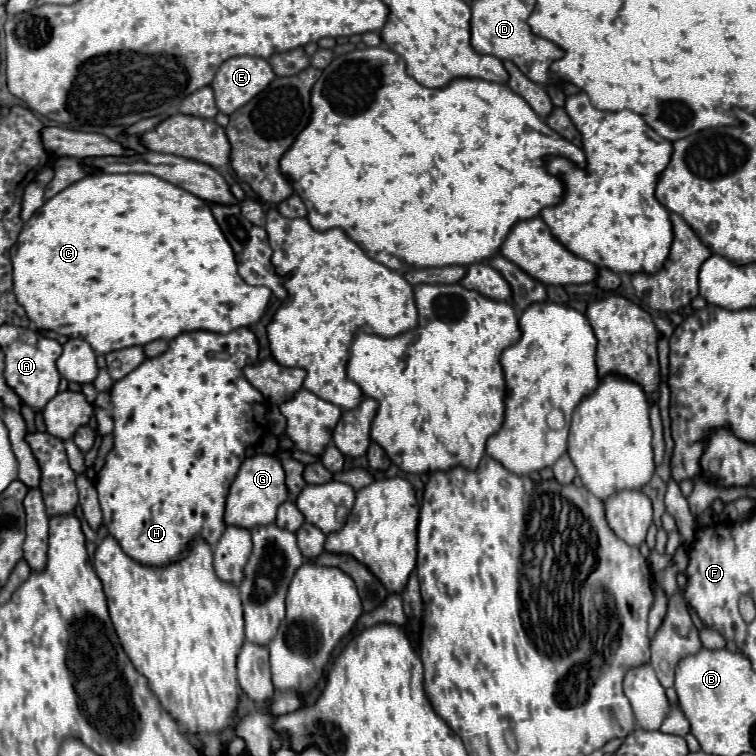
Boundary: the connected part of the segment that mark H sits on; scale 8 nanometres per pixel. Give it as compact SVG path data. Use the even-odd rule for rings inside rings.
M242 327L226 335L210 333L210 331L192 331L192 333L182 333L174 337L168 345L168 351L162 353L160 357L146 359L138 369L134 369L130 375L124 379L116 381L112 391L110 391L110 403L112 403L112 419L114 419L114 447L106 457L106 463L102 471L97 474L96 490L100 507L104 513L104 525L110 531L112 537L118 539L120 547L124 553L128 553L134 561L140 561L144 565L170 565L172 561L180 561L180 557L188 555L190 543L196 539L204 539L208 545L216 545L220 541L220 533L224 533L226 523L224 523L224 501L228 497L228 485L232 485L232 477L236 477L236 469L240 469L240 461L244 461L244 453L250 447L252 439L260 437L256 429L264 429L262 425L266 423L266 403L264 397L258 389L254 389L242 369L246 365L256 365L258 363L258 339L256 335Z

